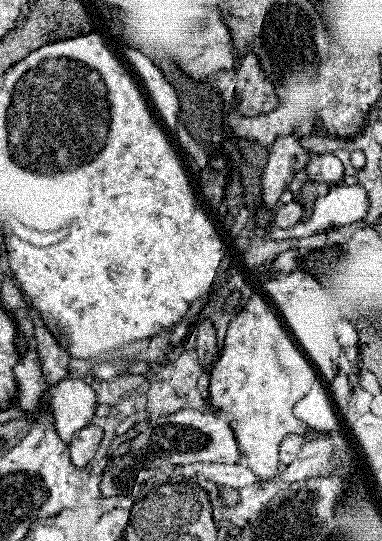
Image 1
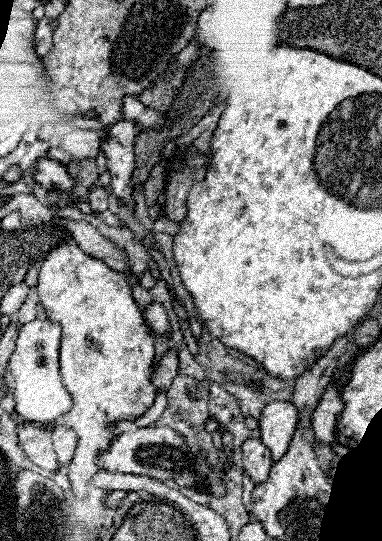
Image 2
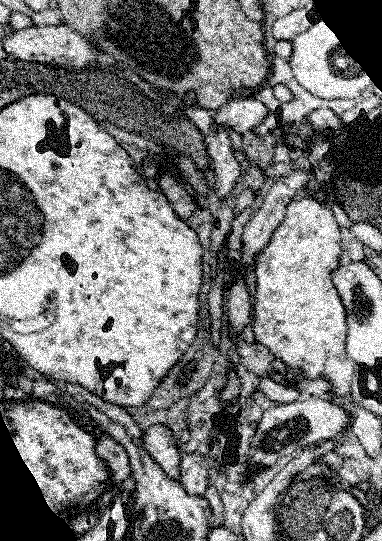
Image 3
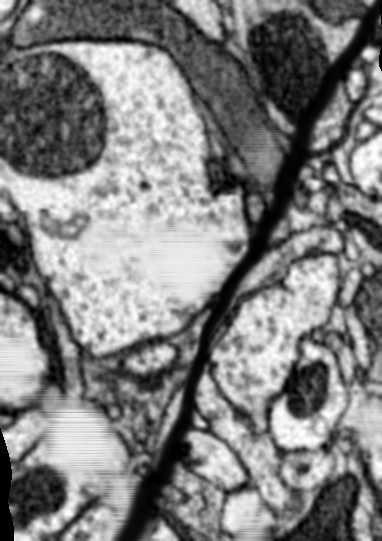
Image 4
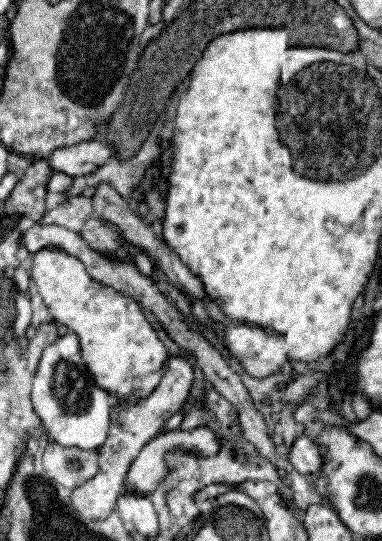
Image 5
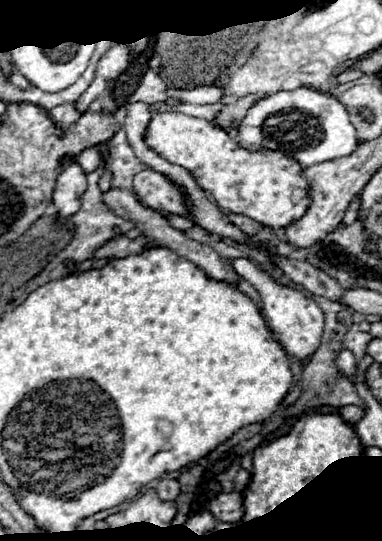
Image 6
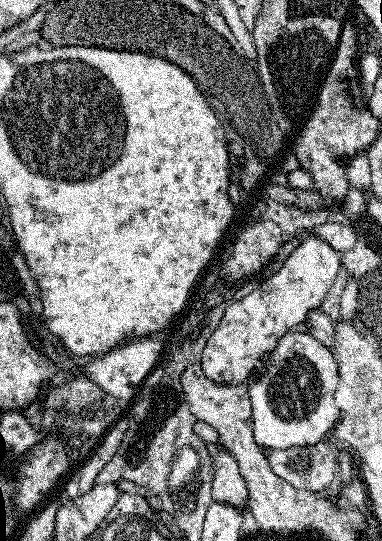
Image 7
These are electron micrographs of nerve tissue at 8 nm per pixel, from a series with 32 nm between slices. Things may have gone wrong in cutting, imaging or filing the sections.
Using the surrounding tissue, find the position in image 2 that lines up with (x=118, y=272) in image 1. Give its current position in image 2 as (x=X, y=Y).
(x=269, y=285)

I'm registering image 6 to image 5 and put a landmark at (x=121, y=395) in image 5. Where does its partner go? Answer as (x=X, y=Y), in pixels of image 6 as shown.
(x=309, y=177)

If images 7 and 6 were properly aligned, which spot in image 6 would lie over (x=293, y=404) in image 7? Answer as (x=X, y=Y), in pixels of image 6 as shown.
(x=308, y=128)

